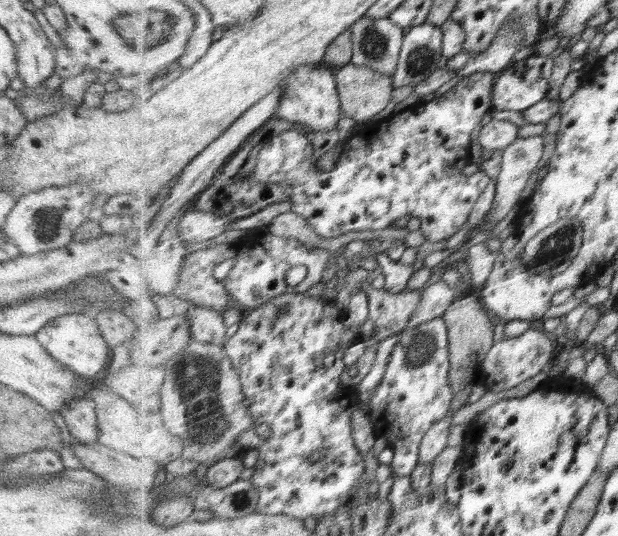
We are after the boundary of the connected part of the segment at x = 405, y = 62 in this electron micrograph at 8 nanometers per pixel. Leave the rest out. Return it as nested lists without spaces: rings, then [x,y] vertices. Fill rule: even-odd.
[[[425,23],[411,29],[406,35],[394,78],[398,90],[417,86],[439,70],[445,38],[442,26],[435,24]]]

